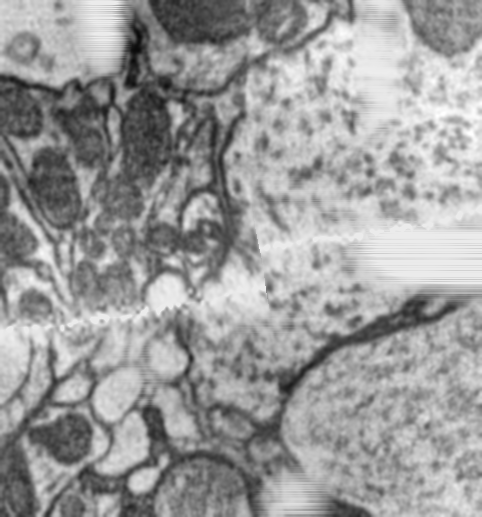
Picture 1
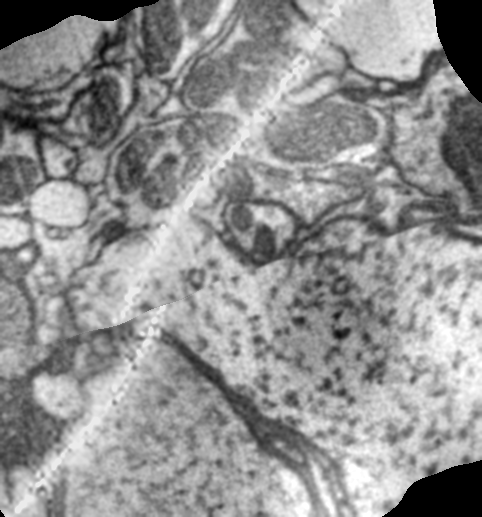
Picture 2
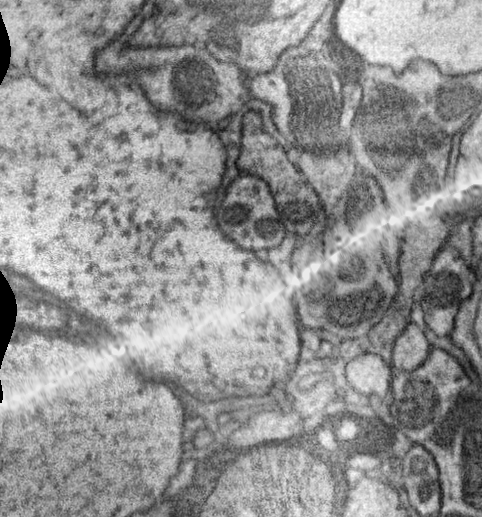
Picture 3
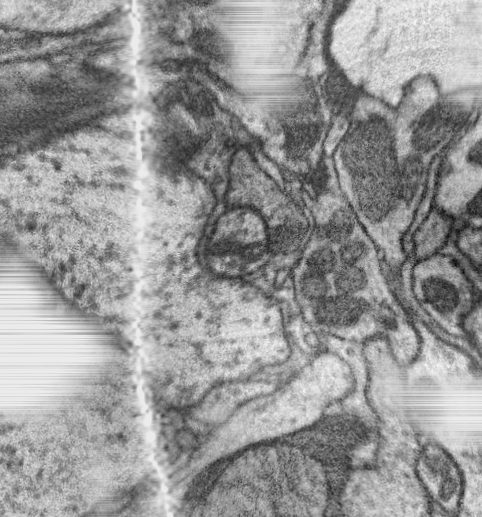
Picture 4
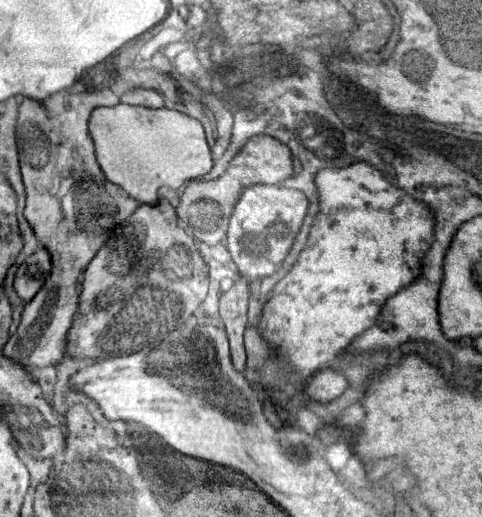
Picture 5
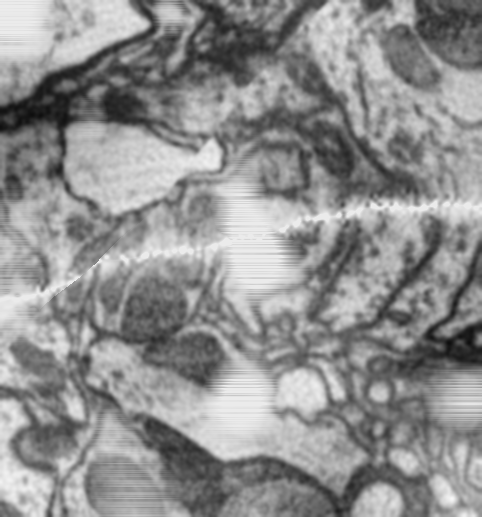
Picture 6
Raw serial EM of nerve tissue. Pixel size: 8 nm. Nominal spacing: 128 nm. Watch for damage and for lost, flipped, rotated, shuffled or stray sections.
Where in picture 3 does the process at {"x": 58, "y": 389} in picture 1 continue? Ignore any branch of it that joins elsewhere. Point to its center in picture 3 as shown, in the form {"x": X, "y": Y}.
{"x": 409, "y": 351}

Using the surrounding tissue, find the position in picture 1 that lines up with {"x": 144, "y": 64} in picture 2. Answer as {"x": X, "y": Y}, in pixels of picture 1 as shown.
{"x": 18, "y": 260}

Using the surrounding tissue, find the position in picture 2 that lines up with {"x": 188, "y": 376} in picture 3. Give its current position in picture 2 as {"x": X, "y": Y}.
{"x": 180, "y": 330}

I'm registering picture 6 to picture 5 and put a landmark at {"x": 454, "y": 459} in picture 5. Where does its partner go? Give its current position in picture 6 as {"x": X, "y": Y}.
{"x": 481, "y": 434}

